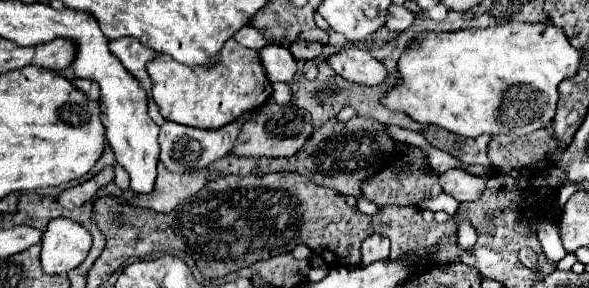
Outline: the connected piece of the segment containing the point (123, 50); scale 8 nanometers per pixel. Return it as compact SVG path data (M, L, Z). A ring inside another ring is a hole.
M119 38L119 40L111 40L109 42L109 50L123 62L123 66L141 82L141 86L151 92L151 80L149 74L145 70L145 64L149 60L153 60L157 54L149 48L145 48L143 44L139 44L139 40L133 38Z

